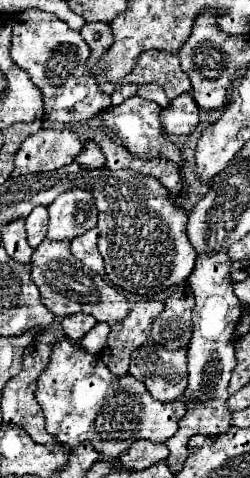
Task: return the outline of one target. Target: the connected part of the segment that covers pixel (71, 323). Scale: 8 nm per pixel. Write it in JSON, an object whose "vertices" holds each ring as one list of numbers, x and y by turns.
{"vertices":[[84,313,68,315,68,317,64,317,64,321,62,321,64,333,66,333,70,339,74,339,74,341,82,339,94,325,96,325,96,319,92,319,90,315,84,315]]}

